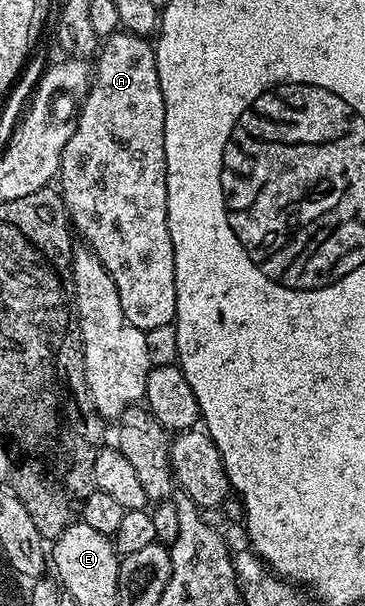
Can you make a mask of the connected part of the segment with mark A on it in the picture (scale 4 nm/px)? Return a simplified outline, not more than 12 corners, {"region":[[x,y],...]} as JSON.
{"region":[[118,30],[62,149],[127,321],[177,318],[157,52]]}

